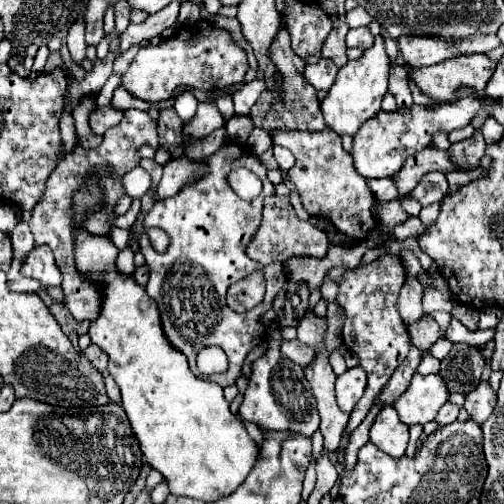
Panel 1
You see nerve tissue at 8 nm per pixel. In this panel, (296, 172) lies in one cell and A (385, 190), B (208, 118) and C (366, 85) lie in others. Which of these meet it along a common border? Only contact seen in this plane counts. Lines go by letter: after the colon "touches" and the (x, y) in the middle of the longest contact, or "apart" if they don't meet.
A: touches (370, 190)
B: apart
C: touches (333, 131)

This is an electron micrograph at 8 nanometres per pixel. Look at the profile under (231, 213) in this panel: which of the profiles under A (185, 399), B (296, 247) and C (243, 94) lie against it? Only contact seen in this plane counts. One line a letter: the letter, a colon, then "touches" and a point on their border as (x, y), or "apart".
A: touches (174, 345)
B: touches (252, 237)
C: apart

